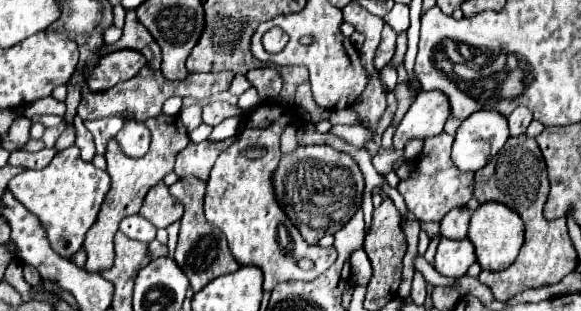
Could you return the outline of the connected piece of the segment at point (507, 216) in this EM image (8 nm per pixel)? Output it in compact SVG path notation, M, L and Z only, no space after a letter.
M486 201L472 213L468 239L476 247L476 257L478 257L478 263L482 265L482 269L502 271L514 263L514 259L524 243L524 223L518 217L518 213L512 211L510 207L496 203L496 201Z

